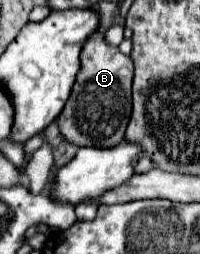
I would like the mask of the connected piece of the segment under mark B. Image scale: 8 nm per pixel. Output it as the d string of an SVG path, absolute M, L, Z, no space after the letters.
M101 32L91 34L81 52L81 70L77 74L77 82L63 112L59 114L59 130L63 136L77 146L95 148L111 148L123 142L131 116L131 80L131 58L121 54L119 48L109 46Z

